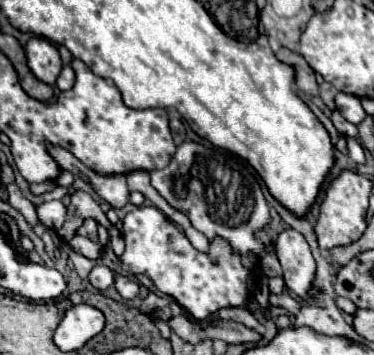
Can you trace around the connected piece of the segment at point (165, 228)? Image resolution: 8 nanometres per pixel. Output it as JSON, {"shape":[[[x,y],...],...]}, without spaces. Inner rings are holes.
{"shape":[[[141,205],[129,211],[123,219],[121,235],[125,239],[125,253],[121,255],[123,269],[133,275],[147,275],[161,293],[171,295],[197,321],[203,321],[225,307],[247,307],[247,303],[253,299],[253,291],[257,287],[253,279],[257,281],[257,277],[243,265],[241,255],[223,237],[215,237],[207,253],[197,253],[183,231],[179,231],[177,225],[171,223],[155,205]]]}

